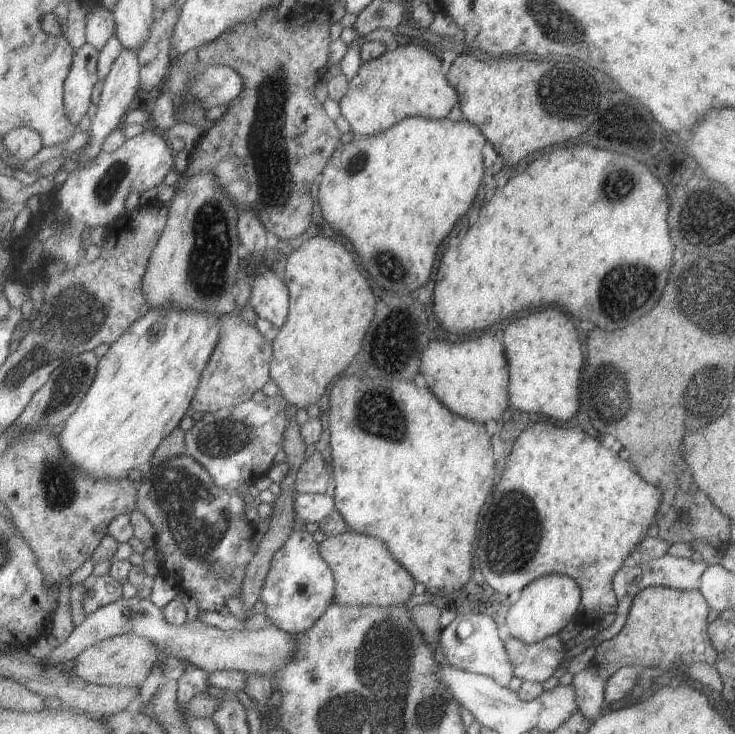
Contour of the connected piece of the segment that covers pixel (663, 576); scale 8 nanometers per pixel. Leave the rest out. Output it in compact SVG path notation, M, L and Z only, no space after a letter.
M665 553L663 556L655 558L655 560L649 560L649 562L641 562L641 564L633 564L631 567L624 566L619 568L617 574L613 576L613 592L615 592L617 598L617 610L614 612L614 620L608 627L600 629L591 638L590 642L601 643L604 640L613 638L621 630L621 627L625 624L631 601L639 590L651 585L661 585L679 590L698 590L699 578L701 578L701 574L703 574L707 565L708 563L706 562L705 564L705 560L704 562L699 561L699 564L697 564L691 559L673 558L673 556Z

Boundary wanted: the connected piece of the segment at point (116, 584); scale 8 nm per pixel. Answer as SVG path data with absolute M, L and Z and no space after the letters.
M107 573L103 576L89 575L83 582L83 605L85 615L115 603L123 597L123 584Z

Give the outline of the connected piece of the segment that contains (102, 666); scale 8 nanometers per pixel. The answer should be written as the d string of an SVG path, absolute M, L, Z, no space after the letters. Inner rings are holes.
M127 634L109 638L85 650L73 664L74 672L89 683L113 687L141 686L151 674L160 651L144 637Z

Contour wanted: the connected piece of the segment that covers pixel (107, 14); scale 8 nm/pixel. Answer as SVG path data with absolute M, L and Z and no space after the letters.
M105 6L93 7L85 17L86 41L99 51L116 34L114 12Z

